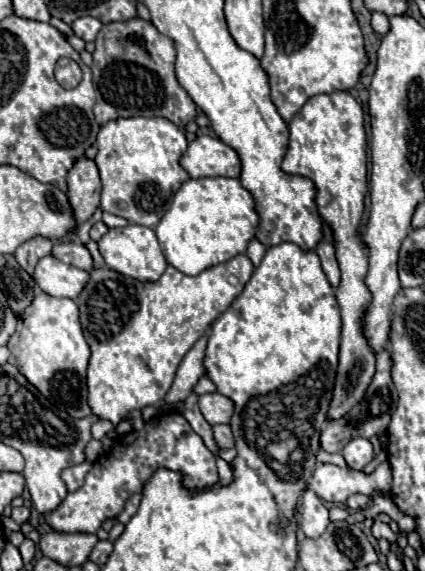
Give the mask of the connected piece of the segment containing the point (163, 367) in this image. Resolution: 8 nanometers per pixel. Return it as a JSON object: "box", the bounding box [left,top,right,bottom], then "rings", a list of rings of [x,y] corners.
{"box":[76,254,252,424],"rings":[[[238,254],[234,256],[232,260],[228,262],[222,262],[222,264],[216,264],[196,276],[186,276],[182,272],[178,272],[174,266],[168,266],[166,272],[162,274],[162,278],[158,282],[138,282],[134,278],[126,278],[114,270],[108,270],[108,268],[102,268],[102,270],[90,270],[90,280],[88,284],[84,286],[84,290],[80,292],[80,296],[76,298],[76,304],[80,308],[80,322],[82,322],[82,330],[84,330],[84,338],[92,350],[92,356],[90,356],[90,364],[88,364],[88,378],[86,378],[86,384],[88,384],[88,406],[92,406],[92,414],[102,418],[102,420],[110,420],[112,424],[118,424],[122,418],[126,418],[132,410],[142,410],[144,406],[152,406],[152,404],[158,404],[164,394],[170,390],[172,382],[174,382],[174,374],[178,370],[178,364],[182,362],[184,354],[194,346],[194,342],[212,326],[212,322],[234,302],[234,298],[242,292],[244,284],[250,280],[252,276],[252,262],[248,260],[246,254]]]}

